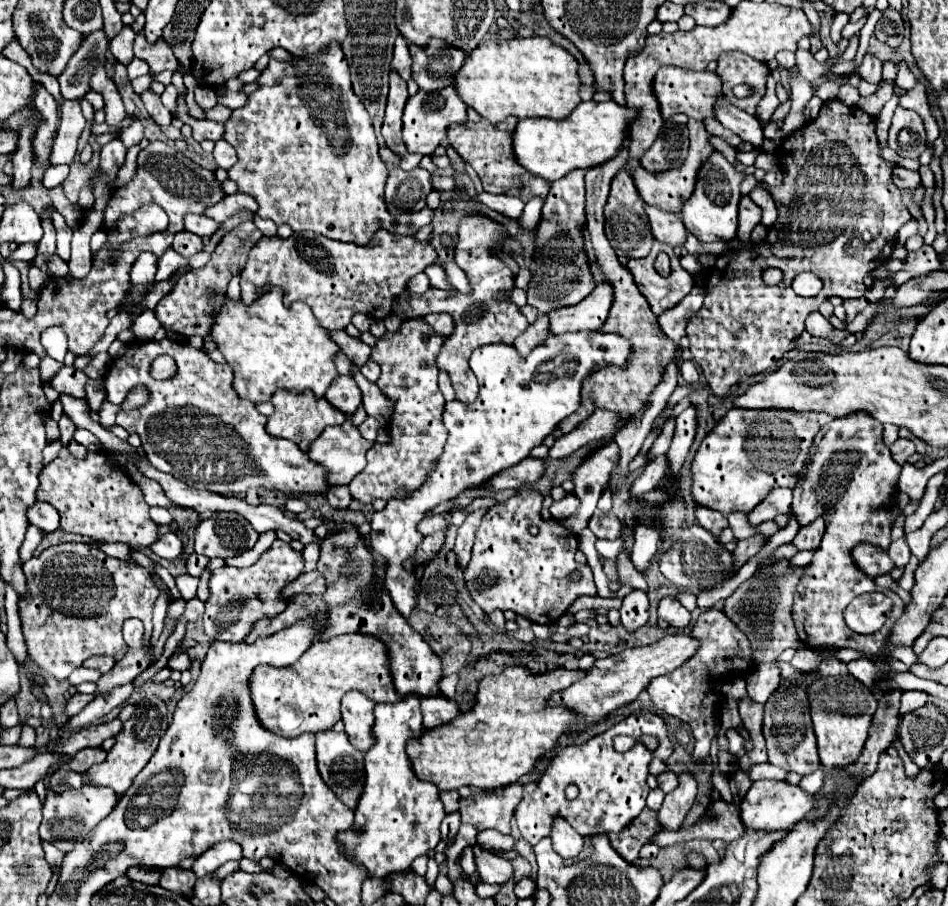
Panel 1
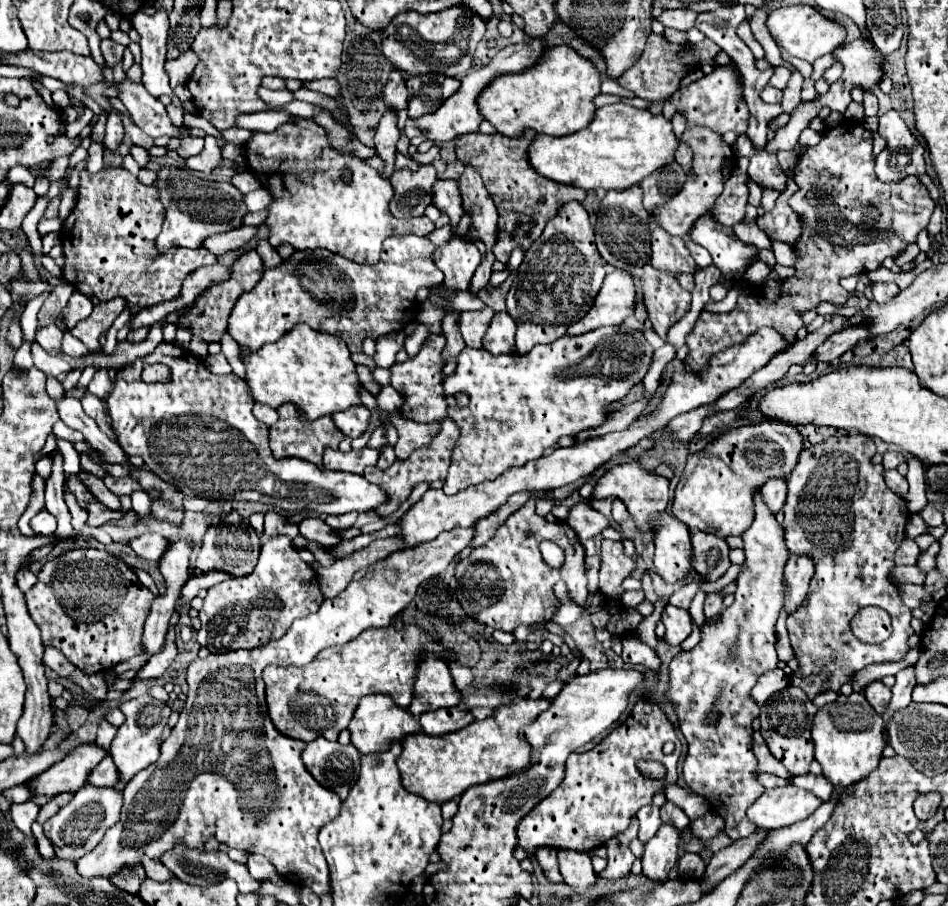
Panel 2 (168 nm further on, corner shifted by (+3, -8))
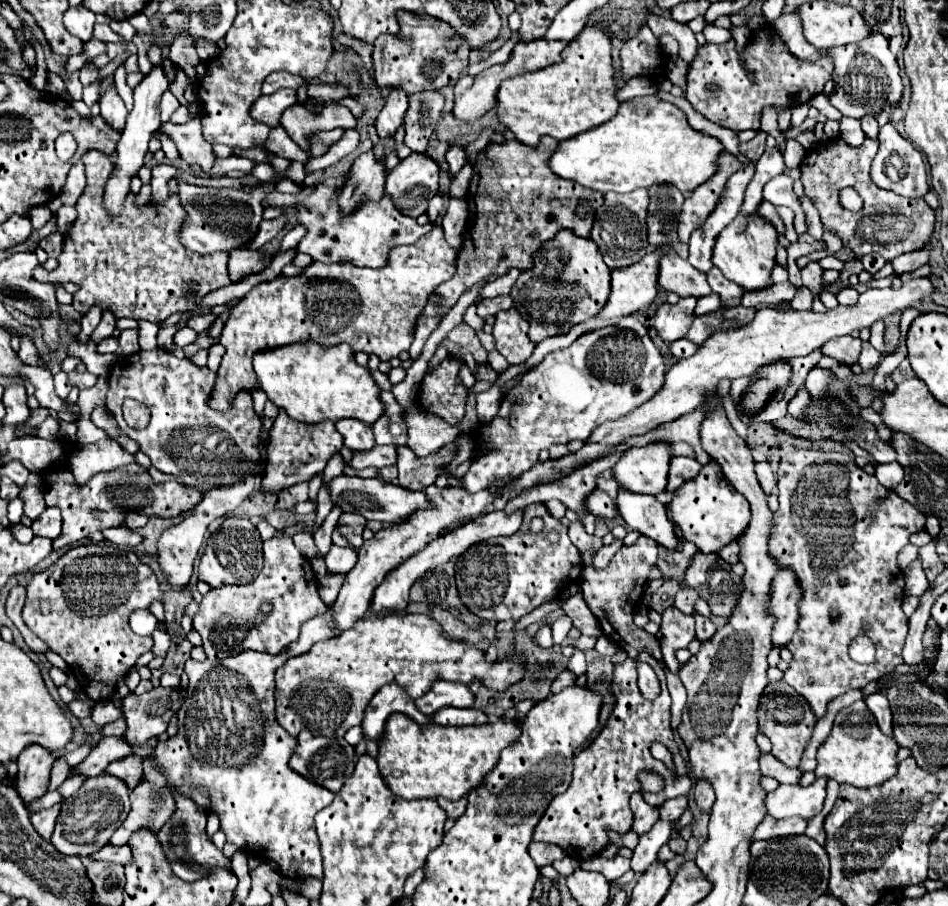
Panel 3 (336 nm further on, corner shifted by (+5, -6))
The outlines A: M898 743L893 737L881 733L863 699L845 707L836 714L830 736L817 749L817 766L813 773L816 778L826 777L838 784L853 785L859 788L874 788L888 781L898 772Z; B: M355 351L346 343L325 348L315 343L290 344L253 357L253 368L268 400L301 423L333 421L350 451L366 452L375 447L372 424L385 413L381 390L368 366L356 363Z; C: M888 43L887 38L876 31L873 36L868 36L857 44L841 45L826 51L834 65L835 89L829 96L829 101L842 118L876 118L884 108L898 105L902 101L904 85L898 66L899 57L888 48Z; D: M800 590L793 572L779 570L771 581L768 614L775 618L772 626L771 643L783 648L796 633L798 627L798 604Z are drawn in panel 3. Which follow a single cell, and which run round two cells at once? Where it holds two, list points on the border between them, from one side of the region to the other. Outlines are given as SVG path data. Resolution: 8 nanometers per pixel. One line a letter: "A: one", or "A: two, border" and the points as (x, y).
A: one
B: two, border (335, 422), (341, 418), (350, 418), (370, 426)
C: one
D: one

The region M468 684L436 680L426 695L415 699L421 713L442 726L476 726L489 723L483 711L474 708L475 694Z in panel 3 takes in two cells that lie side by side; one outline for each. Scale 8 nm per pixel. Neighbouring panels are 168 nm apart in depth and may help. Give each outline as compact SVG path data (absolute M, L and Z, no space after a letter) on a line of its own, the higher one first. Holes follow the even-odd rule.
M436 680L426 695L415 699L416 706L421 713L430 717L446 707L474 708L475 694L468 688L468 684Z
M446 707L431 717L431 722L442 726L476 726L485 725L488 721L486 713L475 708Z

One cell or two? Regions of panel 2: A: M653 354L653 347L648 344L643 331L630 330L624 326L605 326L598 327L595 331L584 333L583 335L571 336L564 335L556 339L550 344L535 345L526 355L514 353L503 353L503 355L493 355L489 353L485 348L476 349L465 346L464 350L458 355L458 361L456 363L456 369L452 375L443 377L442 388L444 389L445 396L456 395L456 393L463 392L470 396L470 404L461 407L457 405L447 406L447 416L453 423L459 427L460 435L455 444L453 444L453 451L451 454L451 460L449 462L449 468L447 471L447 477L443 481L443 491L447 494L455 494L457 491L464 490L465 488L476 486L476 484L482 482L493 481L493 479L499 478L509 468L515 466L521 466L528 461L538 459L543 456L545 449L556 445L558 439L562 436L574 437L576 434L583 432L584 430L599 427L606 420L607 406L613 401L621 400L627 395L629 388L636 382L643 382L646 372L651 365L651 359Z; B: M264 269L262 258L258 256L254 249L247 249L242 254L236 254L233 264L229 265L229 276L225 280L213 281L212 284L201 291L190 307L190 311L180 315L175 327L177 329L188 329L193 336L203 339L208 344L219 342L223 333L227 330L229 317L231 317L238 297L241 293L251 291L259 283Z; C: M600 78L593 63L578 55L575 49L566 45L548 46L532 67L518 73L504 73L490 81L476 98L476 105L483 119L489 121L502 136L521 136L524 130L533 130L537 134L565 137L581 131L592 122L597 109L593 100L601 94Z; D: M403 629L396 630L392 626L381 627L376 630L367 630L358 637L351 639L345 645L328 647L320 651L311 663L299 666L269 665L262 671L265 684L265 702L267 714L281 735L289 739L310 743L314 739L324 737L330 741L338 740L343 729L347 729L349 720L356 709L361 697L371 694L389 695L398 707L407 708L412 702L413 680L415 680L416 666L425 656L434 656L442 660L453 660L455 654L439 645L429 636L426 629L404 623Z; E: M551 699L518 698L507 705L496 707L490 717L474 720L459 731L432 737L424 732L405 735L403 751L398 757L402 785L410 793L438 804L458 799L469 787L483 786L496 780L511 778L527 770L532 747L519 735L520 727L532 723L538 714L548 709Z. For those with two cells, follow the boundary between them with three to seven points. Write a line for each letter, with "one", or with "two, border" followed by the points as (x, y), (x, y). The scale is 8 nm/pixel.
A: one
B: one
C: one
D: one
E: one

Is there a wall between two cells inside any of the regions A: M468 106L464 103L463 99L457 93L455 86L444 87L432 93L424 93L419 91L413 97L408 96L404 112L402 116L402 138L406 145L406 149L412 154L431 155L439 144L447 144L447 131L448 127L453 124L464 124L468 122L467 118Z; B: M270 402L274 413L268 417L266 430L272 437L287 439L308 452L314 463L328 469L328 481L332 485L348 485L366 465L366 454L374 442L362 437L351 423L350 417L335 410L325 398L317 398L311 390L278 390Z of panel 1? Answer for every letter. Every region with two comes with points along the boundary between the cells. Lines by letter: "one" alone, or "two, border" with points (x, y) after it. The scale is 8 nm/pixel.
A: one
B: two, border (348, 418), (340, 425), (329, 425), (310, 445), (308, 452)

